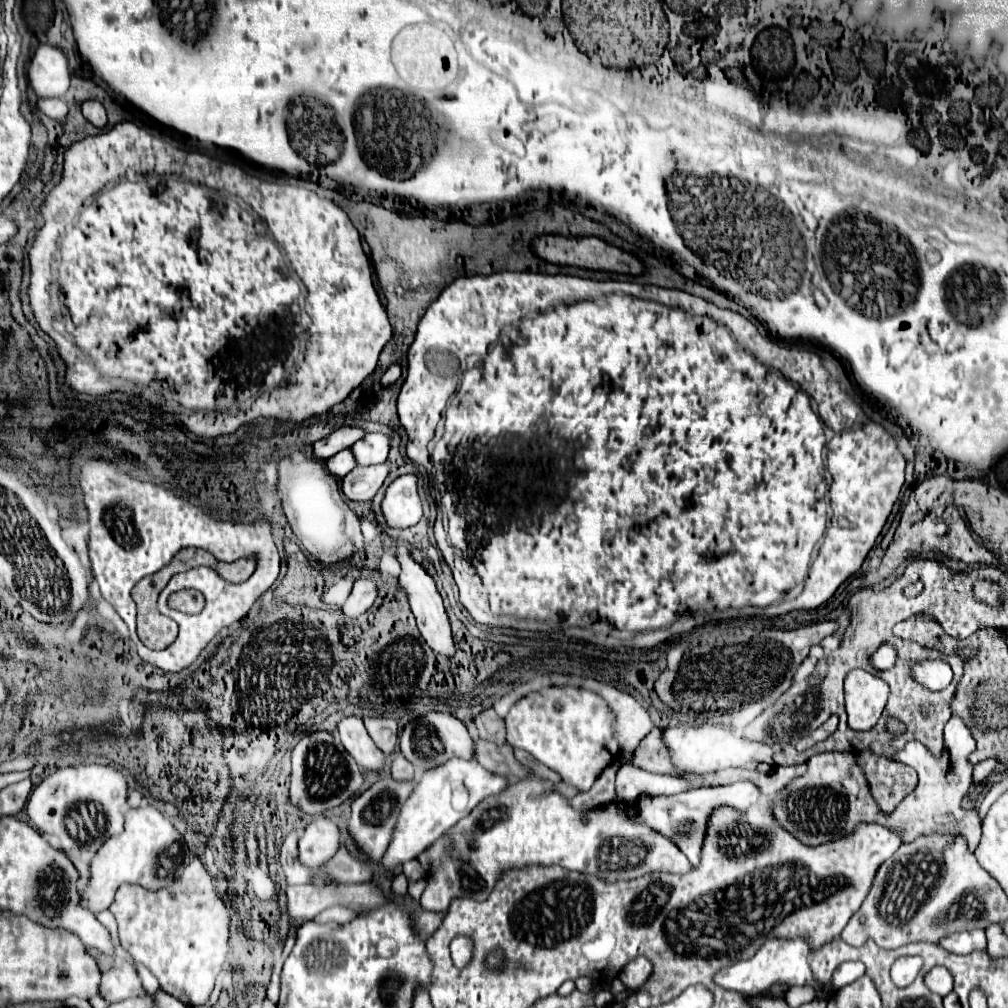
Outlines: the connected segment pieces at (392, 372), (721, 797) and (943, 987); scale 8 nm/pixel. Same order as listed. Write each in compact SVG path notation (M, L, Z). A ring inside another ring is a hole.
M395 362L395 364L391 364L391 366L385 370L385 374L383 374L383 378L381 378L381 384L383 384L383 386L389 386L389 384L393 384L399 376L401 376L401 366L399 366L399 362Z
M735 782L735 784L727 784L719 788L699 788L685 794L675 794L675 796L657 796L653 800L639 798L635 804L635 810L637 810L635 820L669 836L681 848L681 852L689 858L689 862L695 866L699 862L699 852L701 852L703 836L705 836L705 824L707 824L707 816L711 808L719 804L727 804L739 810L747 810L747 806L751 806L757 800L759 800L759 788L753 782Z
M937 966L933 968L927 976L925 976L925 982L927 986L937 992L939 996L947 996L951 990L953 990L953 976L943 968L943 966Z

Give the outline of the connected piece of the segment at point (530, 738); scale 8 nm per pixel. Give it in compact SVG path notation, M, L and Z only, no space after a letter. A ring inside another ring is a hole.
M549 686L537 692L531 692L519 698L509 714L505 716L507 722L507 742L513 748L527 750L535 756L541 764L555 770L565 784L575 786L579 792L587 792L595 780L603 774L603 770L621 754L619 742L615 740L615 714L609 704L593 690L577 688L577 686Z

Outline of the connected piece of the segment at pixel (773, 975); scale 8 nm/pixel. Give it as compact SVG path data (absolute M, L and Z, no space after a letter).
M799 936L799 938L769 938L753 958L749 960L743 960L743 962L735 962L733 966L727 966L727 968L721 968L719 972L715 972L713 980L717 986L725 988L725 990L733 990L733 992L739 992L743 996L759 996L759 994L769 994L771 986L775 984L781 984L781 986L787 986L787 988L793 988L793 986L805 986L809 984L811 988L815 988L817 992L817 998L821 1000L829 1000L833 996L833 992L837 992L839 988L855 982L859 976L865 974L865 966L861 962L855 962L851 964L851 978L833 978L831 980L831 986L823 986L817 982L817 978L813 976L811 968L809 968L809 958L813 954L813 948L809 944L809 938L805 936Z

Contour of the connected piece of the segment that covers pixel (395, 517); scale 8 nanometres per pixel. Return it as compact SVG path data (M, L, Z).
M405 474L393 480L383 498L383 514L391 528L409 528L423 518L423 506L417 490L417 476Z

